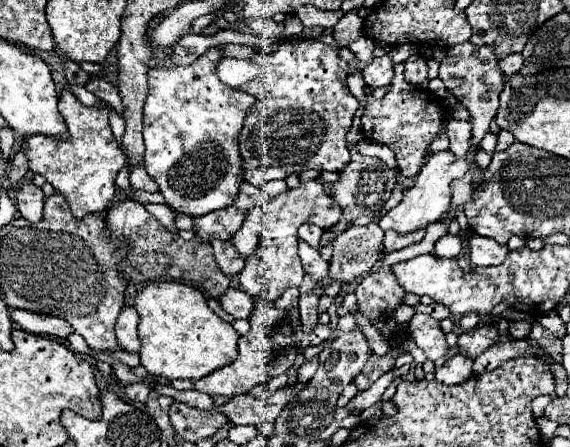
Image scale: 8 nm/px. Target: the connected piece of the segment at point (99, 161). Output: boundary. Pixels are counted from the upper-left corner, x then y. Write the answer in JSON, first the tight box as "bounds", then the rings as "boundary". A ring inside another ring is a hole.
{"bounds":[22,88,128,220],"boundary":[[[66,88],[60,96],[58,108],[60,114],[64,116],[64,122],[68,124],[70,138],[66,142],[58,142],[44,136],[30,136],[24,140],[22,150],[28,158],[28,168],[34,174],[44,176],[46,182],[52,184],[54,190],[66,198],[74,218],[80,220],[86,214],[104,212],[110,206],[116,192],[114,180],[128,160],[120,144],[112,136],[108,124],[108,112],[110,112],[108,106],[86,108],[72,94],[72,90]]]}

